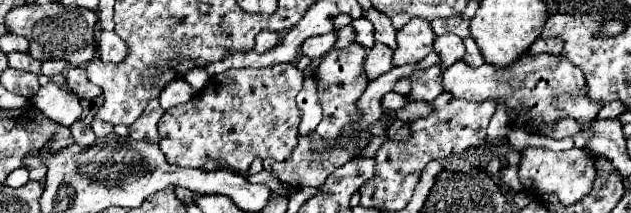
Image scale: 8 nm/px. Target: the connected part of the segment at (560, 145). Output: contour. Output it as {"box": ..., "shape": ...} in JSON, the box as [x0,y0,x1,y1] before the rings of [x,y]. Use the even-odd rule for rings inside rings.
{"box":[507,127,592,151],"shape":[[[513,127],[507,136],[507,139],[517,151],[521,151],[526,147],[541,147],[551,151],[563,151],[574,147],[583,148],[591,136],[592,133],[587,131],[580,132],[573,138],[567,137],[556,141],[550,137],[540,136],[524,129],[515,129],[515,127]]]}

